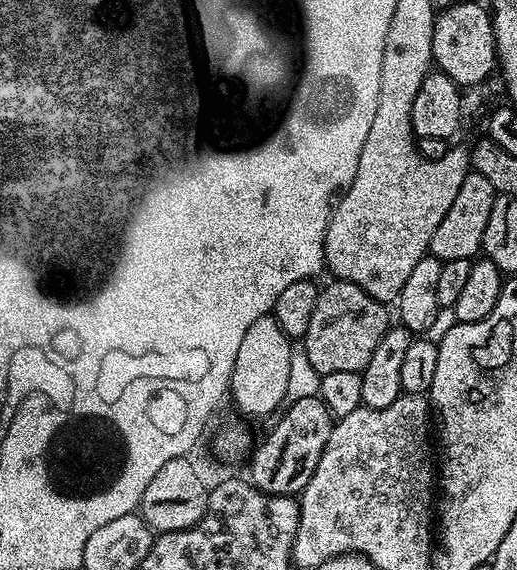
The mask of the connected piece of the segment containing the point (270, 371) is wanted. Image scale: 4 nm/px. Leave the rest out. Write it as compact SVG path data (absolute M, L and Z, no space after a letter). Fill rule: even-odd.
M272 314L260 316L243 335L230 377L230 398L245 415L261 417L284 404L292 353L292 340Z

